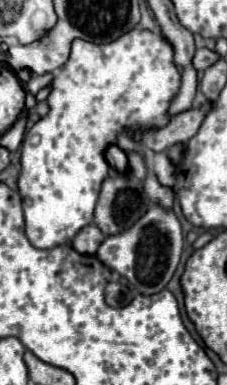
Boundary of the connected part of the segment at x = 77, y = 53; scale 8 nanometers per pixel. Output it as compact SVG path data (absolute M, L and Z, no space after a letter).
M135 28L113 44L73 42L67 64L51 82L51 94L47 98L49 114L31 128L31 132L39 134L41 140L39 144L29 144L25 140L21 146L21 174L17 184L23 200L25 232L35 248L49 250L71 244L81 228L93 224L97 192L109 170L109 164L105 164L105 158L101 156L101 148L105 148L105 144L115 144L117 134L125 128L153 128L167 124L167 108L179 90L179 84L181 76L173 64L173 48L159 34Z

